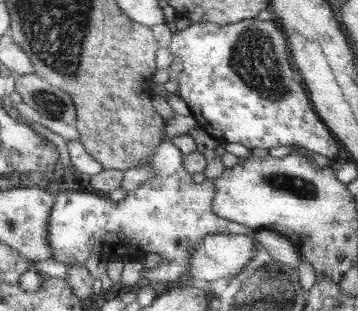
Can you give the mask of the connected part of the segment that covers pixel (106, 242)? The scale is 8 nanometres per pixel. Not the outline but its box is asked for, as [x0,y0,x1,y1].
[50,139,249,290]

